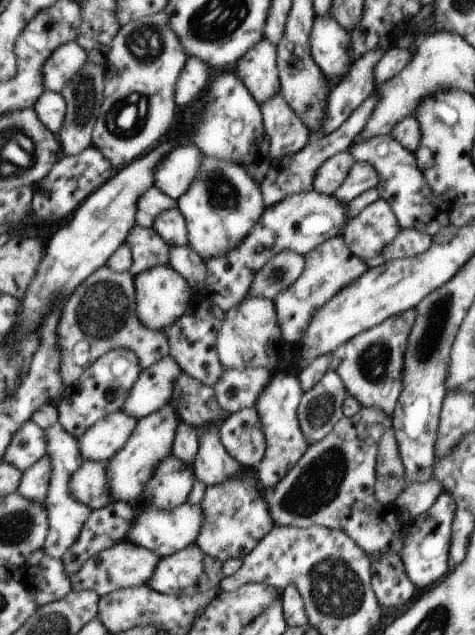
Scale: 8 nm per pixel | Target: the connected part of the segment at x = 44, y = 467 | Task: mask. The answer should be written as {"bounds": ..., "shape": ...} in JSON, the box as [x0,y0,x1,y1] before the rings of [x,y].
{"bounds":[18,454,52,501],"shape":[[[44,454],[34,465],[23,471],[18,492],[29,500],[46,501],[52,477],[51,459]]]}

